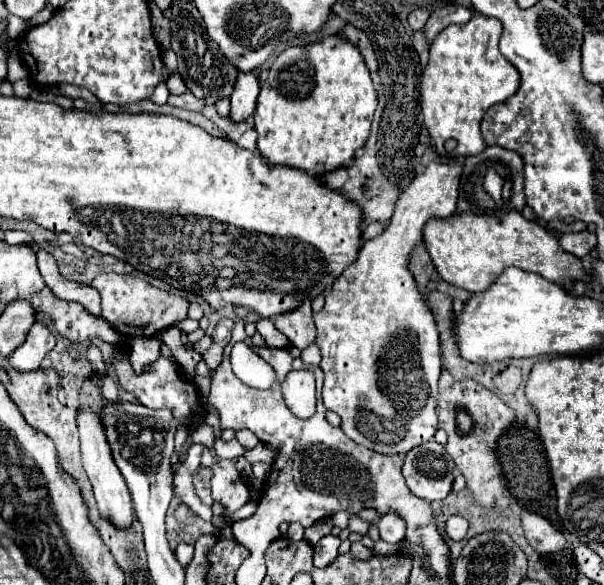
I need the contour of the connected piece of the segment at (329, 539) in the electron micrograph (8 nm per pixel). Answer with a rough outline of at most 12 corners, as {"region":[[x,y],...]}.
{"region":[[322,537],[314,545],[314,567],[330,565],[340,537]]}

